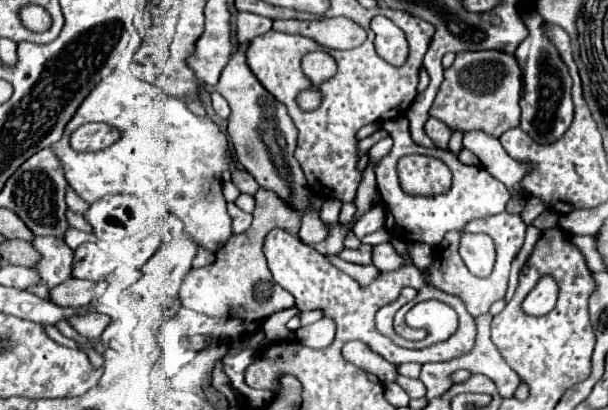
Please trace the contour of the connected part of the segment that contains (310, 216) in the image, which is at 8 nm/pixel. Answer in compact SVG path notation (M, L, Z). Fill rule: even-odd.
M308 212L304 218L302 218L302 228L298 232L298 238L304 242L304 244L316 244L316 242L322 242L324 238L328 236L328 226L320 222L318 218L318 212Z

